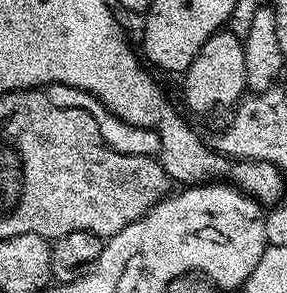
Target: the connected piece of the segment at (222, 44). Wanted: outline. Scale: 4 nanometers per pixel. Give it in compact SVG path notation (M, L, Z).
M231 30L215 33L199 50L191 66L185 69L185 104L193 112L213 112L216 108L232 109L246 95L245 75L245 45L242 37L236 36Z

